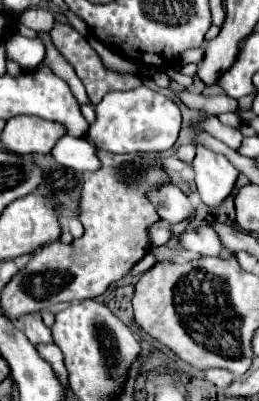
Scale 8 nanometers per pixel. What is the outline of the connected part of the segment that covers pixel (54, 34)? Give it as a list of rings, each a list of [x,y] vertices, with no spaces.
[[[58,21],[58,23],[54,25],[54,29],[50,31],[50,37],[52,37],[54,45],[60,47],[60,53],[66,57],[66,61],[74,67],[76,75],[78,75],[80,81],[84,83],[86,93],[88,93],[88,97],[90,97],[90,101],[92,101],[94,105],[100,103],[102,97],[104,97],[106,93],[110,93],[110,91],[130,91],[130,89],[142,85],[142,81],[140,81],[136,75],[126,75],[126,77],[124,77],[124,75],[118,75],[118,73],[112,73],[112,71],[104,69],[104,65],[102,65],[100,57],[96,55],[96,51],[94,51],[94,49],[88,45],[88,41],[86,41],[74,27],[70,27],[68,23],[60,23],[60,21]]]

